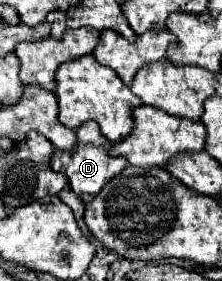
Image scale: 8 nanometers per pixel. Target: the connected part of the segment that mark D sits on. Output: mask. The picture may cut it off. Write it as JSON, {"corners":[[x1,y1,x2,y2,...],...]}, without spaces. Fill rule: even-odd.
{"corners":[[88,121,84,123,84,127,76,129,76,137,78,137,78,149,74,149,72,153,60,153,56,151,52,157,52,169,56,173,64,173,70,181,70,187,76,195,98,195,102,191,102,187,114,179,116,175,120,175,120,171,126,167,126,161,120,157,112,157,108,151,112,147,112,143,108,139,102,137,100,127,96,121]]}

